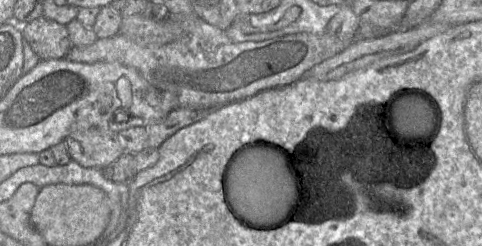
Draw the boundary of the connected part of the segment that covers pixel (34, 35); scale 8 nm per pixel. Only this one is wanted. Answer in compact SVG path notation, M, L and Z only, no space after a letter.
M44 17L21 25L21 32L41 61L66 58L73 47L66 25Z

